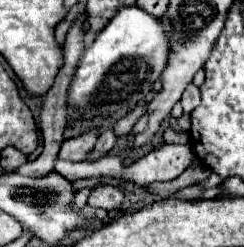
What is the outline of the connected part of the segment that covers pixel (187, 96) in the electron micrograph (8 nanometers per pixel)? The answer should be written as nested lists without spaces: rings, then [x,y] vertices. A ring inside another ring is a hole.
[[[189,84],[187,88],[185,88],[185,92],[183,92],[183,96],[181,96],[181,104],[183,104],[183,110],[187,112],[187,114],[191,114],[197,106],[199,106],[199,102],[201,102],[201,94],[199,94],[199,88],[195,86],[195,84]]]

